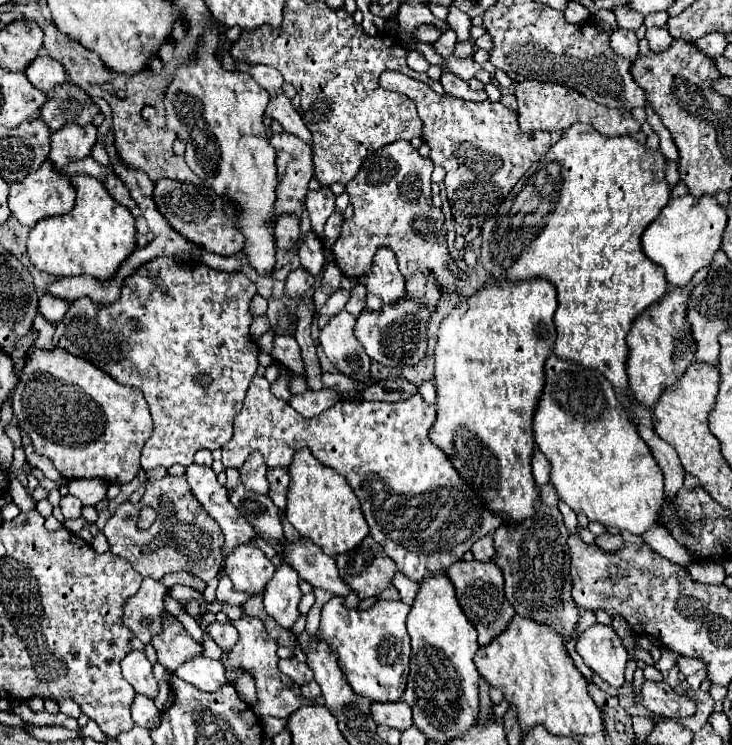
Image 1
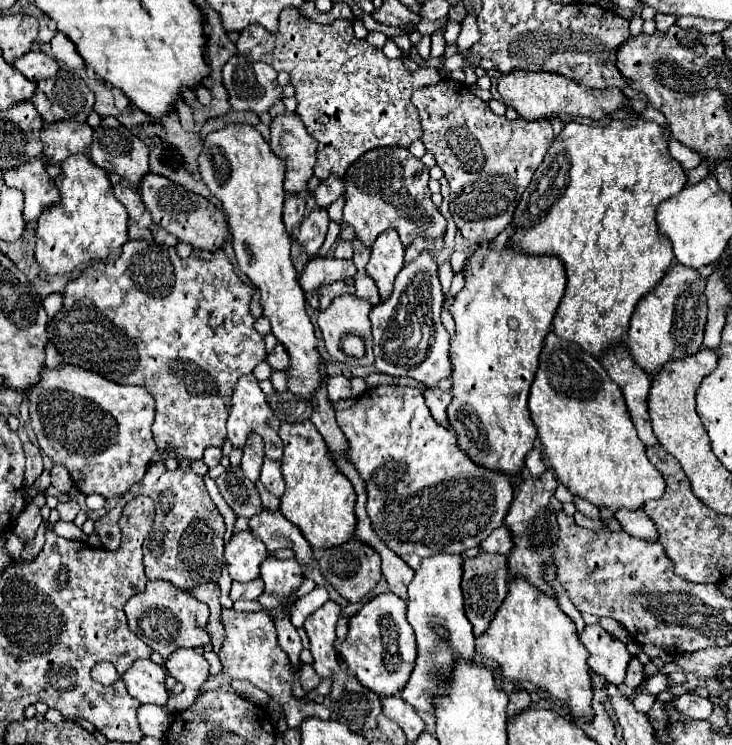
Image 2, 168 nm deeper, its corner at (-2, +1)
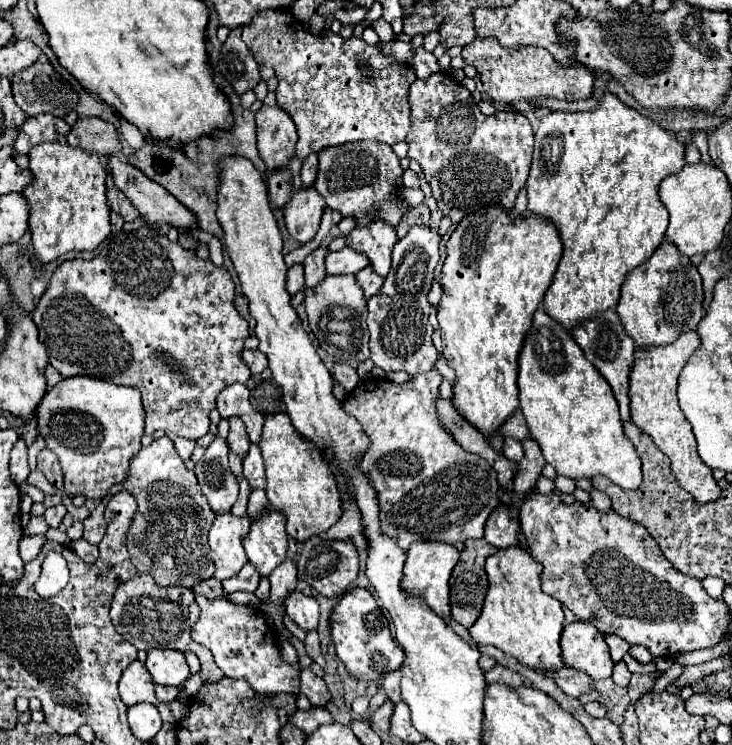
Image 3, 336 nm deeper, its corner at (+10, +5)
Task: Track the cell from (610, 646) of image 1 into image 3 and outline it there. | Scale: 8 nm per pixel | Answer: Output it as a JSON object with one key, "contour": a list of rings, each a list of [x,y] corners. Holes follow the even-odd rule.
{"contour":[[[590,622],[566,624],[560,638],[562,658],[574,670],[590,674],[594,680],[604,680],[612,676],[612,658],[604,642],[604,634]]]}

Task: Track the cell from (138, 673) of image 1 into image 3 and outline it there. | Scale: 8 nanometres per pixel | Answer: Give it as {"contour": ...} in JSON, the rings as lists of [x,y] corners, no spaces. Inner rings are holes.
{"contour":[[[134,660],[124,672],[118,682],[120,698],[126,706],[134,706],[138,702],[150,702],[158,704],[154,696],[154,682],[152,676],[148,674],[146,666],[140,660]]]}

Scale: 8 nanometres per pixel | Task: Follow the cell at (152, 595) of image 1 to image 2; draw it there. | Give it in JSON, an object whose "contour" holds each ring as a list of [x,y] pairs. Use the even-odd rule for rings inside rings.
{"contour":[[[150,580],[144,592],[138,592],[130,598],[130,602],[124,606],[124,612],[130,630],[164,658],[172,654],[176,648],[198,648],[210,642],[210,636],[204,630],[210,616],[208,606],[196,600],[190,592],[172,586],[170,582]]]}

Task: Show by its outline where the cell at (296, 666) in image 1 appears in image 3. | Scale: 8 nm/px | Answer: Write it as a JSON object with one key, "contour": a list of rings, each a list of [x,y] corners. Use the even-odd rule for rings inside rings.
{"contour":[[[300,670],[300,692],[308,696],[314,706],[324,706],[330,700],[330,692],[322,678],[318,678],[312,670]]]}

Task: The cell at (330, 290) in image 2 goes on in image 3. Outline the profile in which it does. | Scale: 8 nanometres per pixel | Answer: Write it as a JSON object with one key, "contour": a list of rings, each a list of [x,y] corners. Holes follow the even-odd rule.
{"contour":[[[318,248],[312,254],[306,256],[304,260],[304,280],[306,280],[306,288],[314,288],[318,286],[326,272],[324,272],[324,256],[326,256],[326,248]]]}

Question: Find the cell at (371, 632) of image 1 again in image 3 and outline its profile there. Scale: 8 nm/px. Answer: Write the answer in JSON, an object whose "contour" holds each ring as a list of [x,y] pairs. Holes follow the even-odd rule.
{"contour":[[[352,588],[332,612],[332,642],[348,674],[358,680],[378,682],[404,662],[404,650],[390,634],[390,624],[378,606],[374,594],[366,588]]]}

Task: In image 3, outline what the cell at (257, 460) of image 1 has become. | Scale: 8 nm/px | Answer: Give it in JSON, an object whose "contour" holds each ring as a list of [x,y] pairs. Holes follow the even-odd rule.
{"contour":[[[230,418],[230,436],[228,436],[228,444],[230,444],[230,450],[234,454],[238,454],[238,458],[244,458],[248,454],[248,448],[250,448],[250,438],[246,434],[246,426],[240,418]]]}

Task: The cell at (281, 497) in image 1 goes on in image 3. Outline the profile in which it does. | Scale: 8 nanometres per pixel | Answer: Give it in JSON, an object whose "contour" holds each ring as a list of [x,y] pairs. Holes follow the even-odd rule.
{"contour":[[[250,446],[248,456],[244,458],[244,478],[252,488],[266,488],[266,474],[264,474],[264,460],[258,446]]]}

